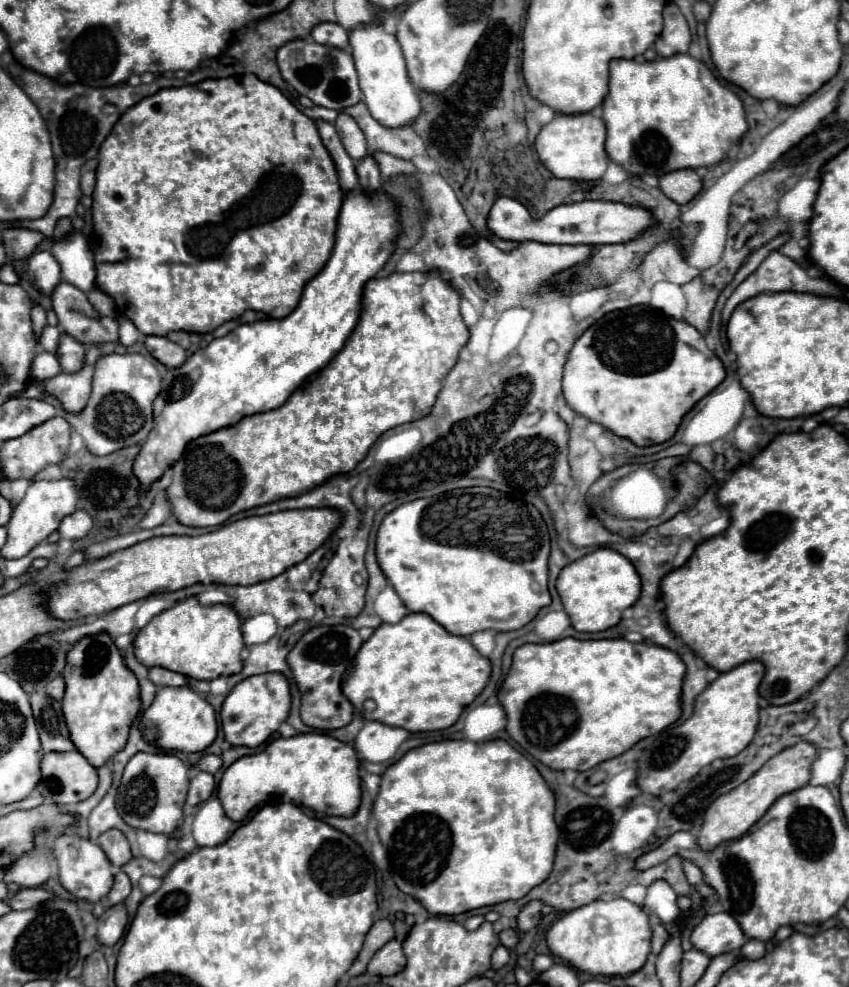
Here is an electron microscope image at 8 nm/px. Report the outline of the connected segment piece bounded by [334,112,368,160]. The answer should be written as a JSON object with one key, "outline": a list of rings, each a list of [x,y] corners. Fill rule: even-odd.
{"outline":[[[340,112],[334,126],[336,126],[338,136],[340,136],[346,152],[350,154],[350,158],[362,160],[368,154],[366,152],[366,138],[364,138],[364,132],[360,130],[360,126],[356,124],[356,120],[350,114]]]}

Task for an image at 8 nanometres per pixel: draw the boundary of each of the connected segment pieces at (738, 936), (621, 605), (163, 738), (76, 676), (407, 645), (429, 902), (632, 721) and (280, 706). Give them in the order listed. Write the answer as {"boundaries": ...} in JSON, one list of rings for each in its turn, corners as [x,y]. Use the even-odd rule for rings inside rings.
{"boundaries":[[[[718,912],[706,914],[702,922],[692,930],[690,940],[696,950],[714,958],[726,952],[740,950],[748,938],[730,914]]],[[[598,548],[568,566],[556,578],[556,592],[564,604],[572,628],[578,632],[600,632],[620,622],[622,612],[640,596],[640,576],[628,558],[610,548]]],[[[164,686],[158,690],[152,706],[144,712],[140,720],[140,732],[146,742],[162,748],[162,750],[180,750],[180,752],[202,752],[208,748],[218,732],[216,712],[206,702],[202,694],[196,694],[188,686]]],[[[108,634],[88,636],[74,644],[74,648],[68,652],[66,670],[62,672],[66,680],[66,694],[62,698],[62,714],[66,720],[66,726],[70,730],[70,740],[74,742],[76,750],[94,766],[104,766],[116,752],[120,752],[128,742],[128,732],[132,726],[132,720],[140,712],[140,688],[138,680],[134,678],[134,672],[124,664],[124,658],[112,638]]],[[[408,614],[398,624],[380,624],[360,646],[354,656],[354,666],[342,682],[342,694],[346,694],[350,704],[368,720],[386,722],[388,726],[398,726],[408,732],[432,732],[450,728],[458,720],[462,710],[484,690],[490,672],[490,660],[480,656],[468,638],[446,632],[428,614]],[[368,698],[376,702],[376,710],[372,712],[362,710],[362,704]]],[[[446,740],[406,752],[382,774],[374,820],[380,842],[388,850],[396,886],[438,916],[524,898],[548,878],[558,842],[552,790],[536,766],[506,740]]],[[[564,638],[548,644],[524,644],[516,648],[512,666],[498,690],[506,710],[506,732],[528,754],[552,770],[590,770],[596,764],[624,754],[638,740],[658,734],[680,718],[682,678],[686,666],[680,656],[656,644],[616,640]]],[[[270,672],[250,676],[236,684],[222,704],[220,722],[224,738],[232,746],[258,748],[280,728],[280,724],[288,718],[288,712],[290,712],[290,686],[282,674]]]]}

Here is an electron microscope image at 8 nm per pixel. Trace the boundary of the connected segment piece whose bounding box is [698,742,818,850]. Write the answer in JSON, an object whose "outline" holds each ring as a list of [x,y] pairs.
{"outline":[[[798,742],[794,746],[788,746],[786,750],[772,756],[754,776],[750,776],[746,782],[736,786],[734,790],[718,796],[704,816],[704,826],[698,834],[698,842],[704,850],[712,850],[718,844],[740,838],[748,832],[748,828],[762,818],[762,814],[774,804],[774,800],[782,794],[794,792],[808,784],[810,780],[810,766],[818,758],[818,748],[812,742]]]}

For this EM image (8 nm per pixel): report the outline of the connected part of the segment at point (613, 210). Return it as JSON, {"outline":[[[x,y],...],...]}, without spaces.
{"outline":[[[498,196],[494,208],[488,214],[486,228],[500,240],[534,240],[544,244],[616,244],[628,242],[644,232],[652,224],[652,214],[640,206],[626,206],[618,202],[576,202],[576,204],[562,204],[546,212],[546,216],[532,218],[524,204],[514,198]]]}

